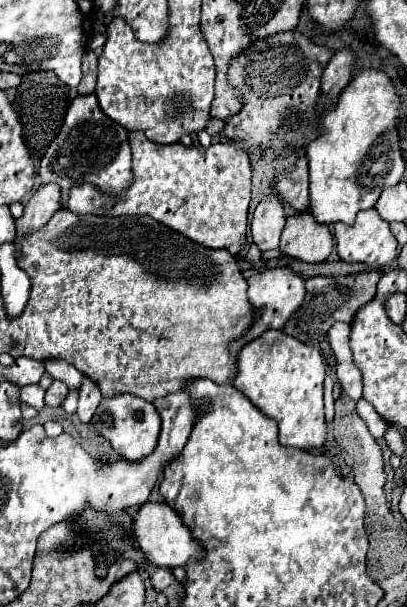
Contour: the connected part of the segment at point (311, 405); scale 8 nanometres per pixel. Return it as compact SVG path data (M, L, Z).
M265 331L261 337L247 343L237 359L237 377L233 387L241 391L261 413L275 419L279 423L279 443L285 447L297 449L317 449L323 447L327 429L325 429L325 413L323 413L323 379L325 365L319 349L305 345L281 331Z

